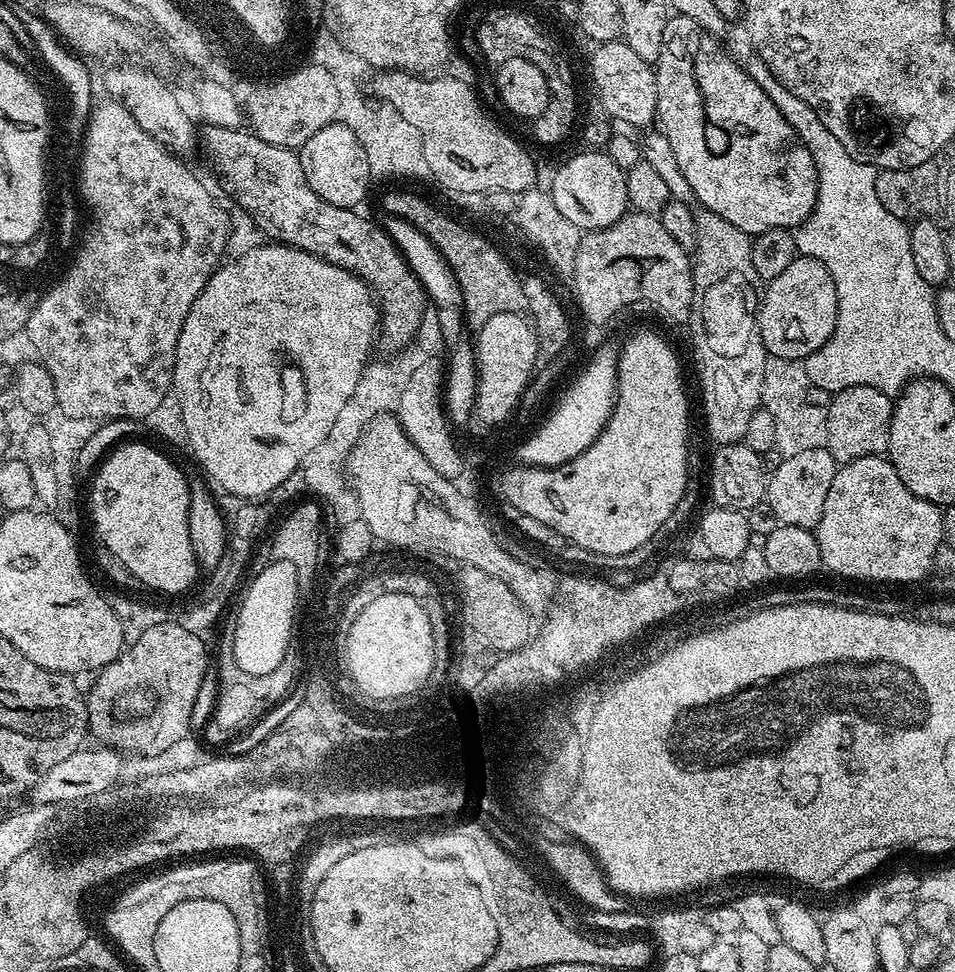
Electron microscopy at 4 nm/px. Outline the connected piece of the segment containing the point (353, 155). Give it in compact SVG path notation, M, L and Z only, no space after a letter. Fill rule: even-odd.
M339 122L322 126L322 130L299 149L298 155L306 182L321 198L339 208L360 206L356 204L363 202L368 192L368 179L372 180L374 175L368 168L366 150L353 130Z

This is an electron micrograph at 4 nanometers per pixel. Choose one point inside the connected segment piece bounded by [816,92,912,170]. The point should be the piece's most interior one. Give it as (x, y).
(872, 135)

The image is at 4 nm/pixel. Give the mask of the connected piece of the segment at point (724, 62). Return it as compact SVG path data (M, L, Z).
M676 14L669 19L666 30L662 34L660 57L654 65L656 89L658 90L656 114L659 127L662 129L664 137L671 142L670 150L674 150L674 158L678 158L678 166L682 170L682 174L686 174L686 182L690 182L690 190L695 203L700 203L699 207L701 209L726 218L726 222L730 222L730 226L738 226L738 230L749 234L774 230L775 228L795 230L807 220L808 215L812 213L816 205L816 167L814 166L814 158L810 154L810 150L797 138L796 131L792 129L790 122L786 122L786 118L782 118L778 106L774 106L774 102L770 102L770 98L766 98L762 86L758 86L758 82L754 82L749 78L737 61L735 64L720 49L720 43L721 41L717 37L711 36L706 30L702 30L702 26L698 26L698 22L694 22L694 18L686 18Z

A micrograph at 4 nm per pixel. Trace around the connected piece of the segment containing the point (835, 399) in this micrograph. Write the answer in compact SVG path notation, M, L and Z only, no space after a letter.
M850 386L846 390L835 393L829 400L832 401L826 404L825 441L837 465L849 464L850 461L863 456L878 456L887 453L894 407L893 397L886 395L882 390L874 390L874 386Z

